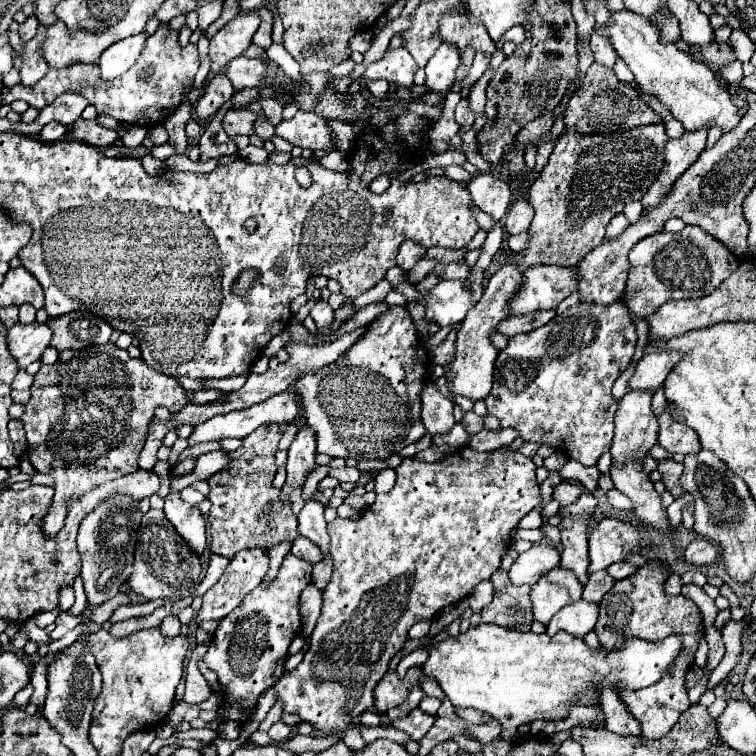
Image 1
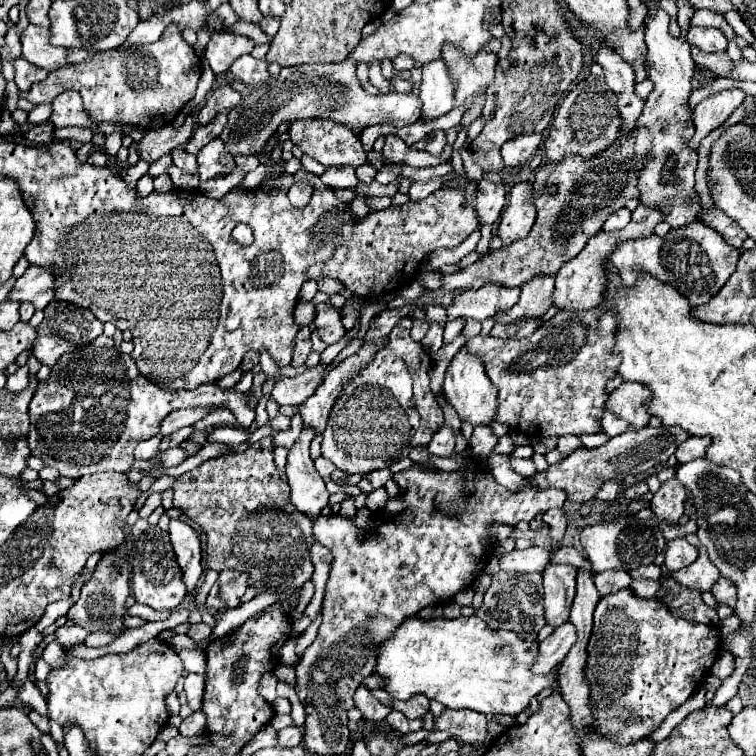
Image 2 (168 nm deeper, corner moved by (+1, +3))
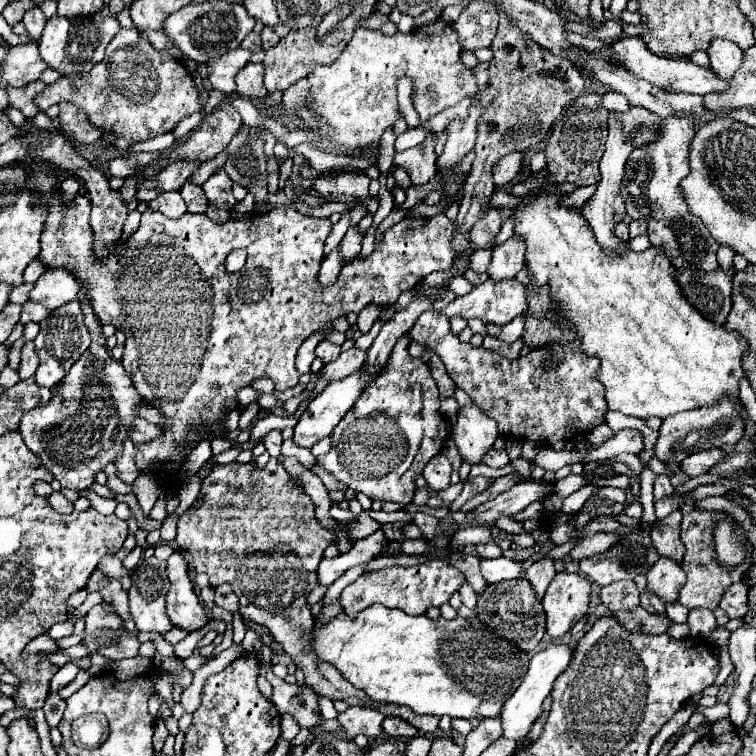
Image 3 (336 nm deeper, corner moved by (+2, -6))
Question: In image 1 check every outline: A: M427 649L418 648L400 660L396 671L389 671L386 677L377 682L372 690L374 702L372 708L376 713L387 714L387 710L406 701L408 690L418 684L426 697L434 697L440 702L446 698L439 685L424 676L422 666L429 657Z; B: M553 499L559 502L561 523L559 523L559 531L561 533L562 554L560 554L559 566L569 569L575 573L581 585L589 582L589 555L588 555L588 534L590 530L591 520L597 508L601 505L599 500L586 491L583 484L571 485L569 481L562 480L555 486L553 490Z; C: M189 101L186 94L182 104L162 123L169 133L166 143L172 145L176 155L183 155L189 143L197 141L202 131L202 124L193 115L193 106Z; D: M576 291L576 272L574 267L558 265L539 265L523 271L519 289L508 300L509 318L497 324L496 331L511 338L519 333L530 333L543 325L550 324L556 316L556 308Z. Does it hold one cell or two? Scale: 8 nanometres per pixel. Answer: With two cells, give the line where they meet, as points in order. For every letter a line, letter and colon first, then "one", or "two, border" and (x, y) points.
A: two, border (421, 668), (416, 665), (410, 667), (402, 678), (397, 675), (396, 671)
B: two, border (586, 491), (573, 504), (560, 508)
C: two, border (194, 116), (185, 123), (185, 133), (191, 141)
D: two, border (555, 309), (548, 308), (541, 311), (509, 316)

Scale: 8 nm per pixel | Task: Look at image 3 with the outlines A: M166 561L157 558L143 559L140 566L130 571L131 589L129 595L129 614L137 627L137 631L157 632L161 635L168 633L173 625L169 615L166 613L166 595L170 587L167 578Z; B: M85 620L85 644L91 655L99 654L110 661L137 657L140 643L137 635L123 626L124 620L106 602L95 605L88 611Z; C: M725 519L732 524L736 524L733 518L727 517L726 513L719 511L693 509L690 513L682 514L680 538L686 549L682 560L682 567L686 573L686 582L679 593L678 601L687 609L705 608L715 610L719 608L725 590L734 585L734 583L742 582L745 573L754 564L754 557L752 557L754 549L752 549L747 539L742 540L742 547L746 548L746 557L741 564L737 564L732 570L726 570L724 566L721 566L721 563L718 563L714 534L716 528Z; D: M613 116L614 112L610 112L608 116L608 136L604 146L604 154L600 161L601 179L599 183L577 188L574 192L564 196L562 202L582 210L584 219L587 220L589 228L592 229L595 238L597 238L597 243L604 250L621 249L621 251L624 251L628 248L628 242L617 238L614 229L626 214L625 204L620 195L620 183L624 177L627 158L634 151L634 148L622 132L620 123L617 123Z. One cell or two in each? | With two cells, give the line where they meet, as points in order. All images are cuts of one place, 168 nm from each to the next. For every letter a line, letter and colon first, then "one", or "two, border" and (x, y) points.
A: one
B: one
C: one
D: two, border (597, 184), (596, 190), (583, 205), (582, 209)

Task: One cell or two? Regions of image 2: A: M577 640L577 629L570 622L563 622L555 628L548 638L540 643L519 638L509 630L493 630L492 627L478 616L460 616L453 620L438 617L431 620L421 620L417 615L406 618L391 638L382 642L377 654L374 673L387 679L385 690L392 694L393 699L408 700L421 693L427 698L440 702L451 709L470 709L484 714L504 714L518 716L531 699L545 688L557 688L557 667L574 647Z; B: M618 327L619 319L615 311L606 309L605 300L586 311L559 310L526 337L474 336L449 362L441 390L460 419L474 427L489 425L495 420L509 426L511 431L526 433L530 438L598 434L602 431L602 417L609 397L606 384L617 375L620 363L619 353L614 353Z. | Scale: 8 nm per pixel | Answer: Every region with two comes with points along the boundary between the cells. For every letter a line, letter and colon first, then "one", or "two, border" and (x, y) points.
A: two, border (539, 643), (537, 657), (530, 668), (537, 674), (545, 674), (554, 668), (556, 669)
B: two, border (466, 345), (471, 352), (481, 358), (485, 373), (496, 390), (496, 411), (493, 419)

